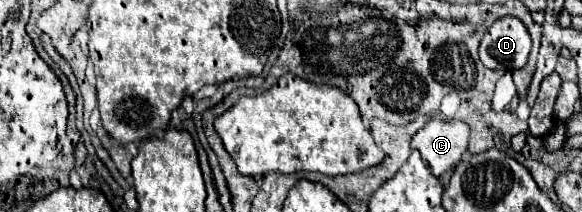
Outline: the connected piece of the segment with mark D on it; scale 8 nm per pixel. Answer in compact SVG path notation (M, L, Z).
M515 16L499 18L485 34L479 46L481 62L487 68L517 70L529 60L531 36L523 22Z

